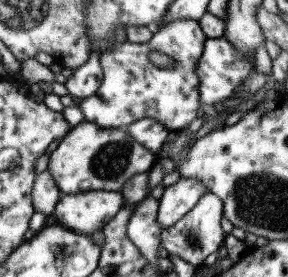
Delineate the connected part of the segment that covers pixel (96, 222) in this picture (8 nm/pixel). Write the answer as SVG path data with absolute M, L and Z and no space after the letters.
M98 190L85 193L60 194L52 216L66 229L92 233L108 222L124 205L120 191Z

